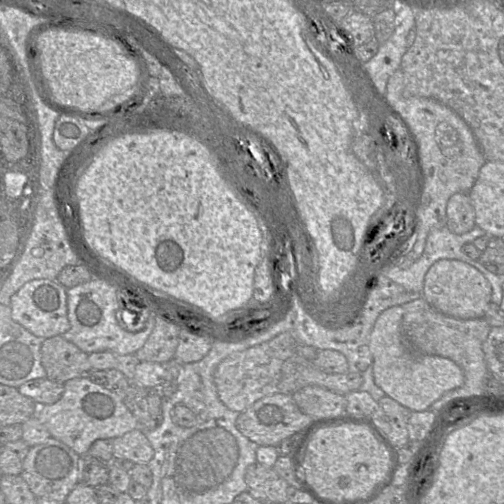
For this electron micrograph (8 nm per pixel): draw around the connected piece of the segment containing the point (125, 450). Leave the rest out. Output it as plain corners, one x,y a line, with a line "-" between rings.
138,429
113,439
113,458
124,458
134,464
148,464
153,454
154,451
150,442
144,433

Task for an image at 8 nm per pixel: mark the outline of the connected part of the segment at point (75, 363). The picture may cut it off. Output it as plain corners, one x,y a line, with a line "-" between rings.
57,335
44,339
41,344
41,363
46,377
58,383
83,376
89,368
88,354

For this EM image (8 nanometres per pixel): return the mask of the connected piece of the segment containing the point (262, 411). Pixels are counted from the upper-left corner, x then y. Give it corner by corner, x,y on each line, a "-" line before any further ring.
275,393
257,400
236,420
238,430
259,446
277,446
284,439
304,430
312,417
303,413
293,399
293,394

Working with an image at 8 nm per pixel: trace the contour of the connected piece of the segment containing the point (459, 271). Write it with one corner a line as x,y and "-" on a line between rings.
440,259
425,275
422,297
445,315
457,319
484,318
491,303
492,287
483,274
471,265
455,259

